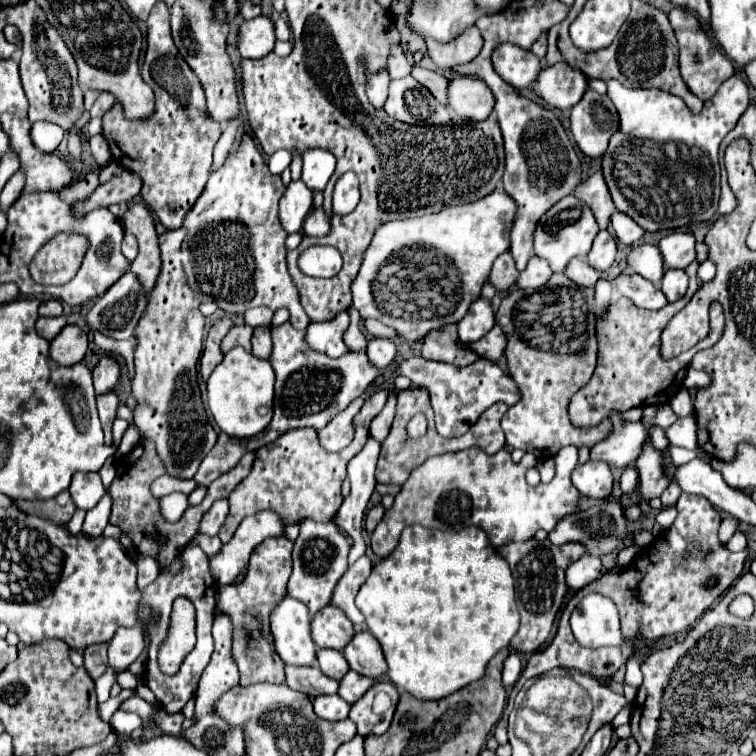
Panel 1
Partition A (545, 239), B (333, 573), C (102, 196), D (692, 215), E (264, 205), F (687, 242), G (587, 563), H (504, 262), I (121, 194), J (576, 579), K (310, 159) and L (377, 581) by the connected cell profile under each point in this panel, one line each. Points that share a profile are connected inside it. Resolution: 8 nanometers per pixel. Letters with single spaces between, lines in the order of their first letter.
A
B
C I
D
E
F
G J
H
K
L

